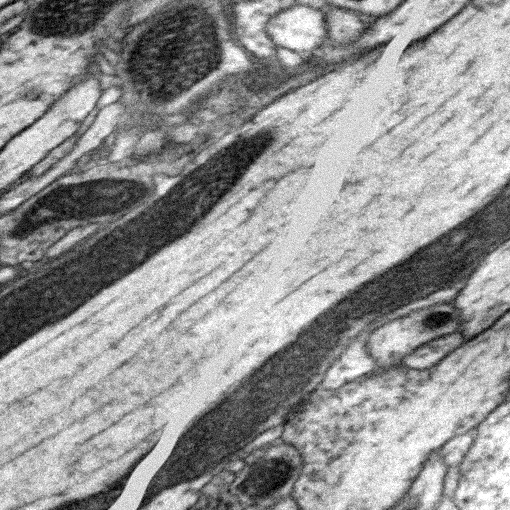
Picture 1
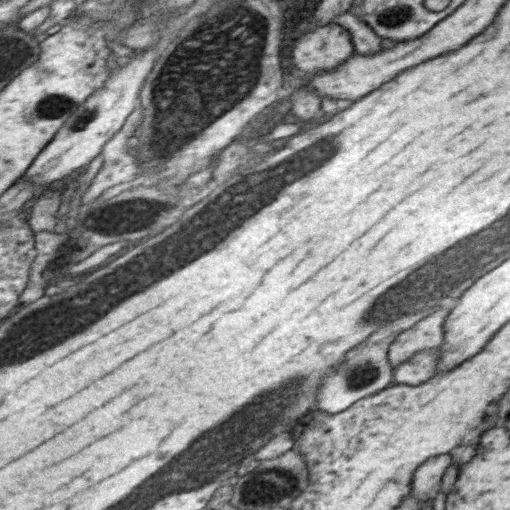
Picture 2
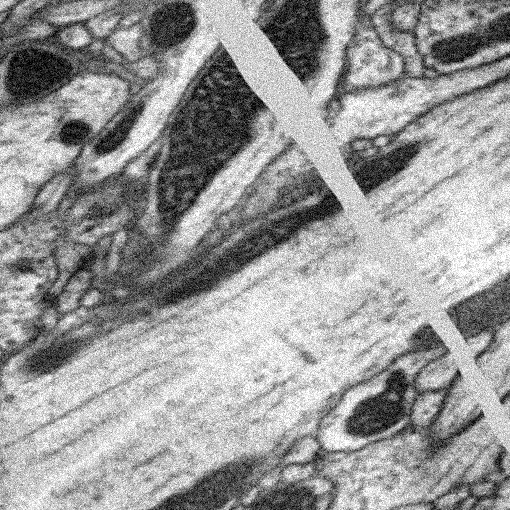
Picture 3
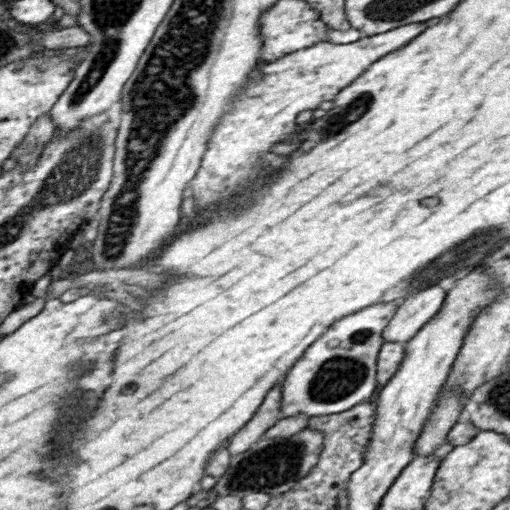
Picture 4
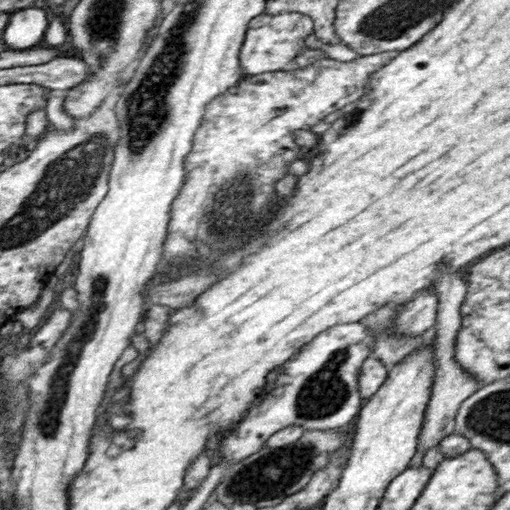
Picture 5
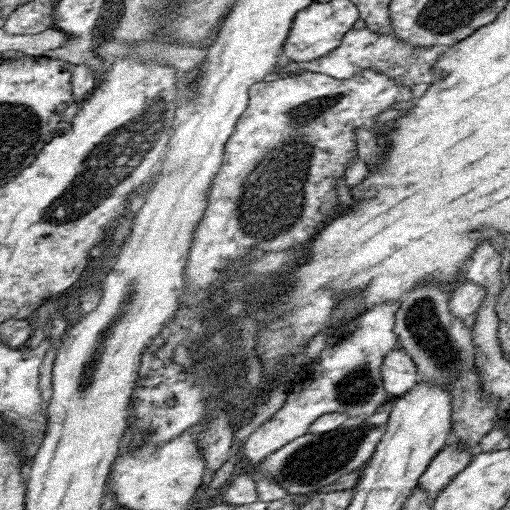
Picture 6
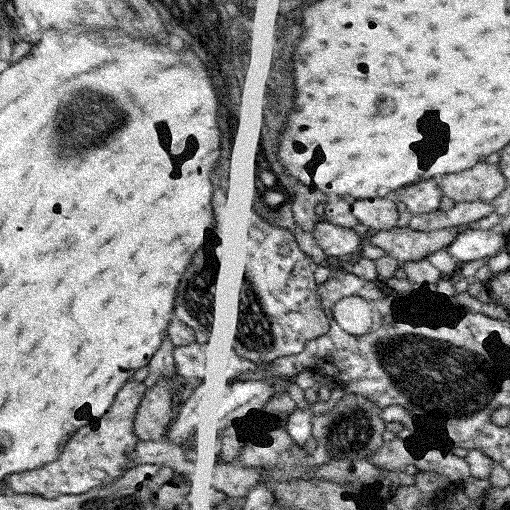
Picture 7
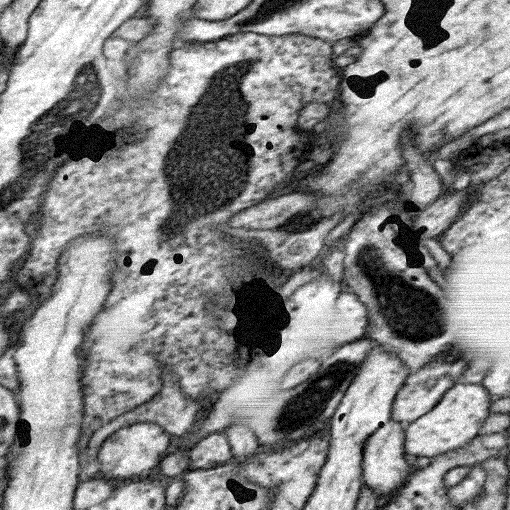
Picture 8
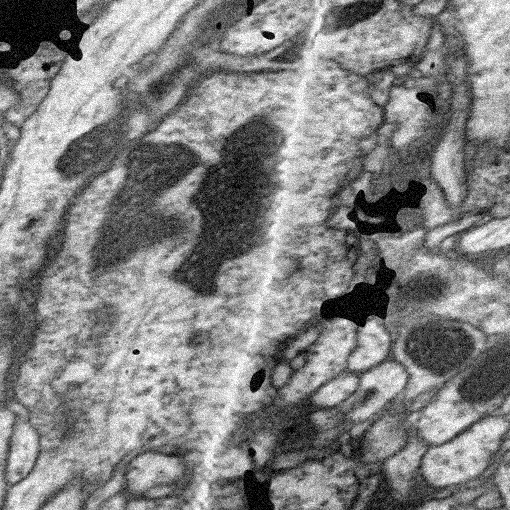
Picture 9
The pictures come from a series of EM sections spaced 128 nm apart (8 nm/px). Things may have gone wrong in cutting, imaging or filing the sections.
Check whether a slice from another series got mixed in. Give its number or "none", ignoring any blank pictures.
7

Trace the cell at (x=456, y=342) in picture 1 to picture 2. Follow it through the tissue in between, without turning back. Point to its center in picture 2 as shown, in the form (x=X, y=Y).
(x=421, y=367)

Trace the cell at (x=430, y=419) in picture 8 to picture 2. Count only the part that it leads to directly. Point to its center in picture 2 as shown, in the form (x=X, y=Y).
(x=505, y=485)

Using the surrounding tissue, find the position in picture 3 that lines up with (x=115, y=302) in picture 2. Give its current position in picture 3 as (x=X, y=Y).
(x=127, y=333)

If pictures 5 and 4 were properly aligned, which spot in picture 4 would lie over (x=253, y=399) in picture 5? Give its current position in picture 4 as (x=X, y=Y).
(x=264, y=382)

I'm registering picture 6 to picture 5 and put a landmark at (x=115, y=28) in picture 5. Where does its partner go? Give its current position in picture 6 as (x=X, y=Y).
(x=169, y=12)

